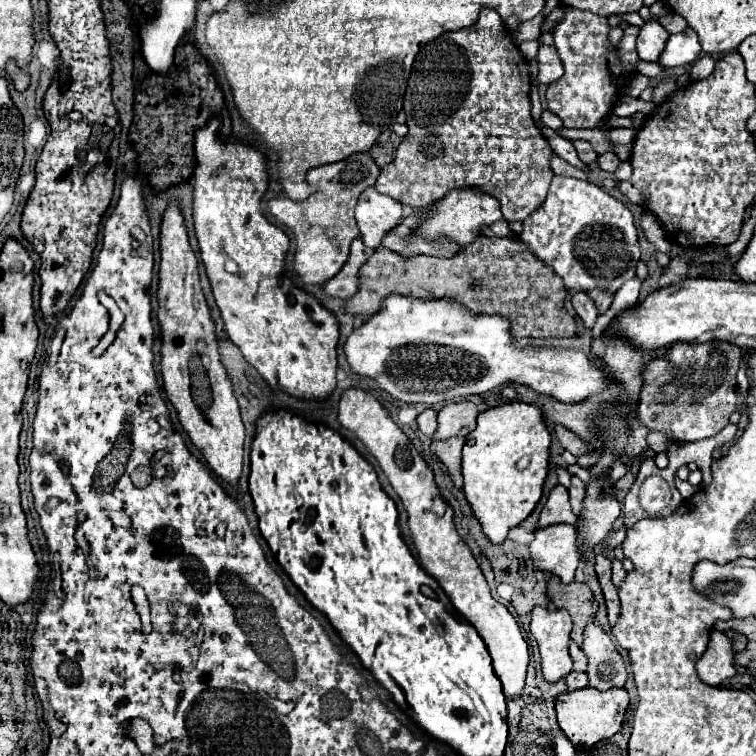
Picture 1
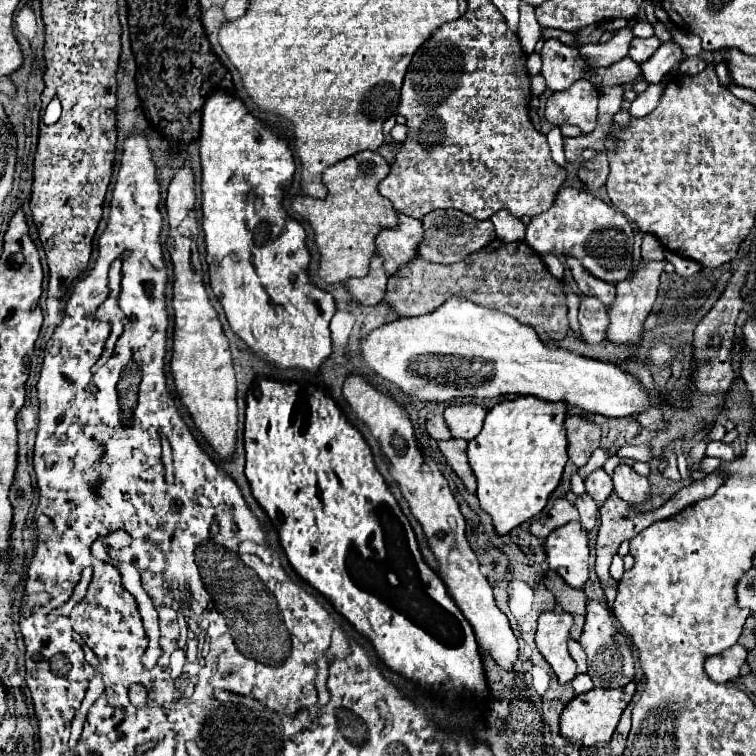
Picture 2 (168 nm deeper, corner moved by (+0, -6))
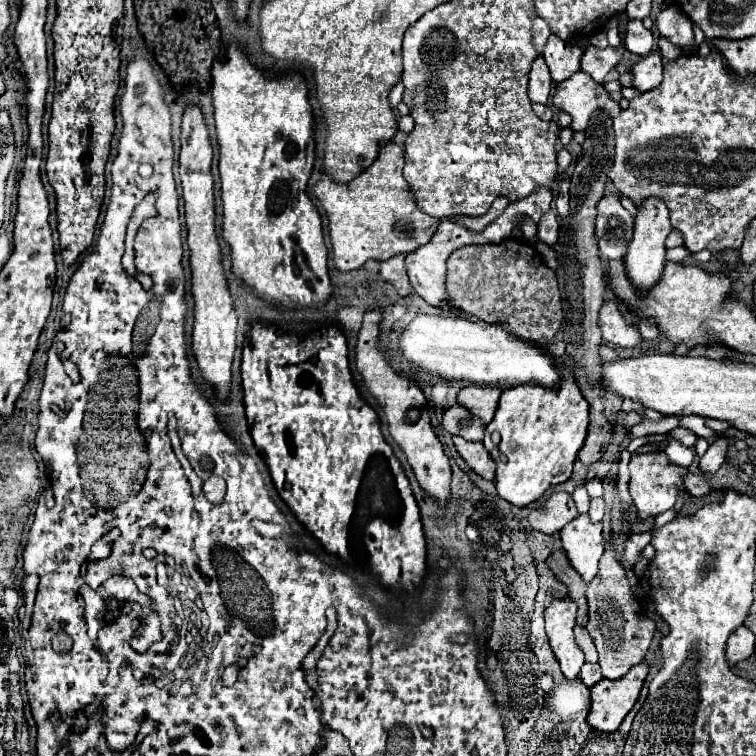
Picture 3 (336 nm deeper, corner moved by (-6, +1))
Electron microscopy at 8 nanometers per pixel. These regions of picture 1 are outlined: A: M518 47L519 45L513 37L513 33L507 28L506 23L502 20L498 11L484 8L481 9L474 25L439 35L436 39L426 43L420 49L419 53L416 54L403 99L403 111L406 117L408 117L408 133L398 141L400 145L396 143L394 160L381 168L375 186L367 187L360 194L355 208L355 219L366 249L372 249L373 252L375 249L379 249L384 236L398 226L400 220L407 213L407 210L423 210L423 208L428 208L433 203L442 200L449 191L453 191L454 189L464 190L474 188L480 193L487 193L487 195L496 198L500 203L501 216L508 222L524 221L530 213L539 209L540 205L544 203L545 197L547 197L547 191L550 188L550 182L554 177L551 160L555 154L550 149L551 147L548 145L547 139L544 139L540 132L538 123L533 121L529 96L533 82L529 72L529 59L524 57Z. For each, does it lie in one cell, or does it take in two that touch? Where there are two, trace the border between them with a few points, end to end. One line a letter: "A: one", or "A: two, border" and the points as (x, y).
A: two, border (375, 186), (382, 194), (393, 197), (406, 210)

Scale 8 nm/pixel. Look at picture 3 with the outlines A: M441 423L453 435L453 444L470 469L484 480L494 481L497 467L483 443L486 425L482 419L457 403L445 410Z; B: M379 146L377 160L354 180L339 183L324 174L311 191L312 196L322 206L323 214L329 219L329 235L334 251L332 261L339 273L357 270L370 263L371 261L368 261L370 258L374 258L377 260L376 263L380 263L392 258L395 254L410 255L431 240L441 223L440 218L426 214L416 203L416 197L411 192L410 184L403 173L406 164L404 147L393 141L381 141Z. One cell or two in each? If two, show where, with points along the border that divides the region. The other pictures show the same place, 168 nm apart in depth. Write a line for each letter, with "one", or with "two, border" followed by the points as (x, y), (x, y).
A: two, border (453, 435), (457, 434), (469, 441), (482, 442)
B: one

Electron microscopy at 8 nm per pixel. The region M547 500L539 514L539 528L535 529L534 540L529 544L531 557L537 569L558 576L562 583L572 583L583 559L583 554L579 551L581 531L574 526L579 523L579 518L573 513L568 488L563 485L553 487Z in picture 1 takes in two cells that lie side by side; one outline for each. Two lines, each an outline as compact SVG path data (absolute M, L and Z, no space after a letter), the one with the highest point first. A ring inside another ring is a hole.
M558 484L553 487L544 505L544 509L539 514L539 528L549 527L558 523L575 525L579 523L579 518L573 513L568 488Z
M558 523L549 527L535 529L534 540L529 544L534 566L542 572L549 572L559 577L562 583L568 584L574 581L574 575L578 565L583 559L579 551L579 538L581 531L574 525Z

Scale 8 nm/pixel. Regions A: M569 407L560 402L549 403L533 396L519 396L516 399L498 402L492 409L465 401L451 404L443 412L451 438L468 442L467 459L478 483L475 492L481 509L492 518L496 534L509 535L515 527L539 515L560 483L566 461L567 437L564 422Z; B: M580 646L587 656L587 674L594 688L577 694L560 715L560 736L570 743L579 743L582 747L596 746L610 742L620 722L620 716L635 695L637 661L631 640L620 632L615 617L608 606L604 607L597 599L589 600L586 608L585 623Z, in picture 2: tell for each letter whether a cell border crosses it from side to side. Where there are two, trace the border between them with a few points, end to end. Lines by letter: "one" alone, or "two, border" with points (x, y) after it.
A: two, border (487, 410), (481, 428), (468, 442)
B: two, border (633, 681), (614, 688), (594, 688)

